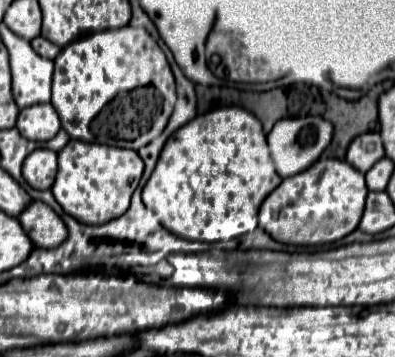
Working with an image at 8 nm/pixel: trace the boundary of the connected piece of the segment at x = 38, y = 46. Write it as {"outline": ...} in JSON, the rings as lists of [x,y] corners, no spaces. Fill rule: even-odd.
{"outline":[[[37,36],[37,38],[33,38],[31,40],[31,46],[33,46],[33,50],[39,54],[39,56],[43,56],[43,58],[55,58],[57,54],[59,54],[59,46],[55,46],[53,42],[49,42],[47,38],[43,38],[43,36]]]}

